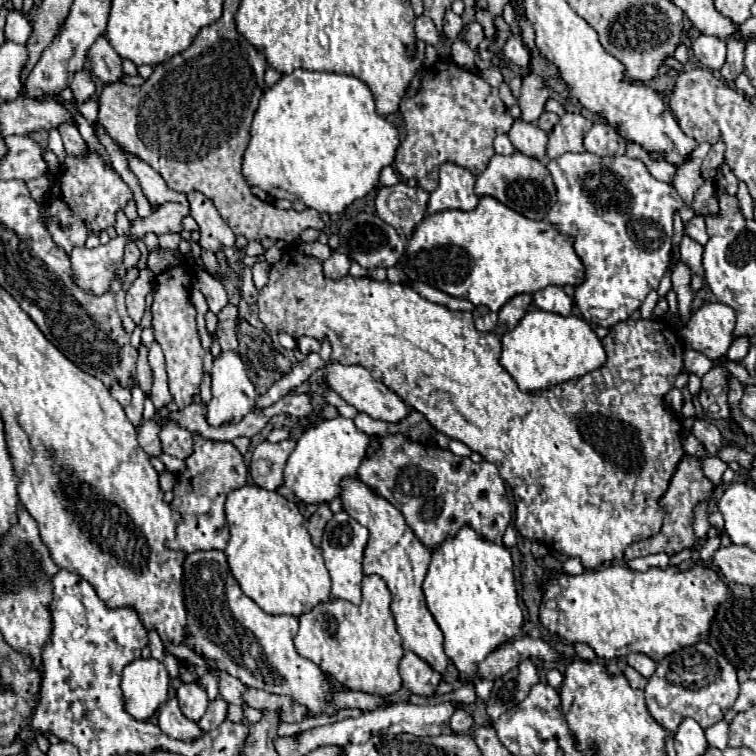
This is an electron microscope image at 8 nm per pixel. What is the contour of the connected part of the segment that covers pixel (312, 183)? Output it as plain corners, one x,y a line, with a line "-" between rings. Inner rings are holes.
293,70
291,74
283,74
281,80
265,90
259,108
255,112
253,118
253,128
251,128
251,142
245,150
243,156
243,176
251,186
259,186
261,190
265,190
267,194
271,194
273,198
287,198
287,200
299,200
303,202
307,208
313,208
317,212
327,212
327,214
339,214
343,212
349,204
353,204
359,198
365,198
379,182
379,174
385,166
391,166
395,160
395,152
399,148
401,140
399,140
399,132
397,126
389,120
385,120
383,116
379,116
375,112
375,102
373,102
373,94
369,90
369,86
365,82
361,82
355,76
349,74
333,74
333,72
307,72
307,70

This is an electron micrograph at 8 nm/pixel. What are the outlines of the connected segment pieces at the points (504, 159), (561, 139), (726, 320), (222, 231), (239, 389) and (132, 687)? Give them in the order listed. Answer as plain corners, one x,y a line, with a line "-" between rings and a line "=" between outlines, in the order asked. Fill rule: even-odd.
515,152
511,156
495,154
489,166
485,168
485,172
477,178
475,194
497,198
507,208
531,220
545,220
547,212
555,206
555,196
557,196
555,184
551,180
551,174
547,172
547,166
531,156
525,156
523,152
=
567,112
565,116
561,116
561,120
555,124
553,132
549,134
547,156
551,160
555,160
567,152
585,152
583,136
592,126
593,121
587,119
583,114
=
705,302
679,332
681,340
693,350
715,360
725,356
735,342
735,310
719,302
=
193,192
189,196
191,196
189,198
191,216
201,226
201,240
199,240
201,248
211,250
211,252
219,252
221,246
235,246
233,230
219,216
219,212
211,204
211,200
207,200
207,196
203,196
201,192
=
221,352
211,368
211,382
213,382
213,398
207,404
207,422
211,426
221,426
225,422
239,422
255,404
257,392
249,378
249,370
243,364
239,352
=
139,658
131,662
121,680
123,708
135,720
147,720
167,700
167,686
169,676
159,660

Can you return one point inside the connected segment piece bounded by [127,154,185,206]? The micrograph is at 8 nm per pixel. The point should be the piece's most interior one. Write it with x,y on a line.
154,187

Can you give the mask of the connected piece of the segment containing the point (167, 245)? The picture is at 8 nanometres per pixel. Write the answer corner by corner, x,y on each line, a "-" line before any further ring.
161,235
158,237
158,243
160,249
171,249
176,250
178,249
179,243
181,241
181,235

